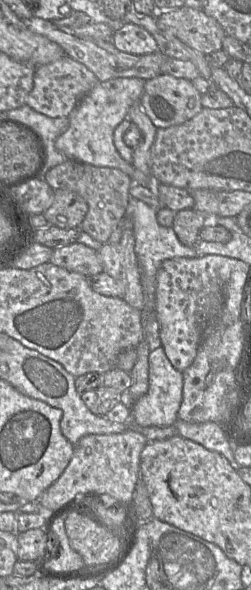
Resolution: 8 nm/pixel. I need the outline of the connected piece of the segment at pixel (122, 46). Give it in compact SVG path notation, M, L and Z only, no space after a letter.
M124 24L114 31L111 42L119 51L147 55L158 51L158 46L152 35L143 27L135 24Z

